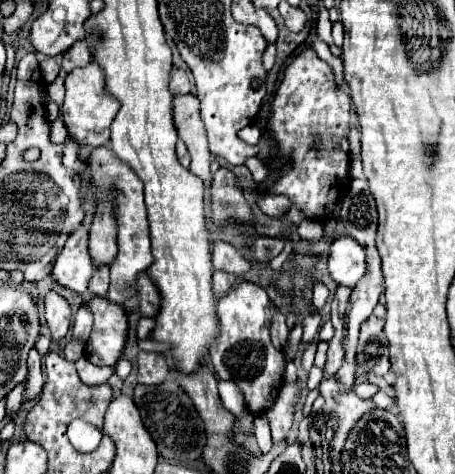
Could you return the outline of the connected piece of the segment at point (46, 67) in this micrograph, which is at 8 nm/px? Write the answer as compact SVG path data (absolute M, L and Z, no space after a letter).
M50 57L40 63L40 69L44 80L47 83L52 83L59 75L60 66L56 63L54 58Z

